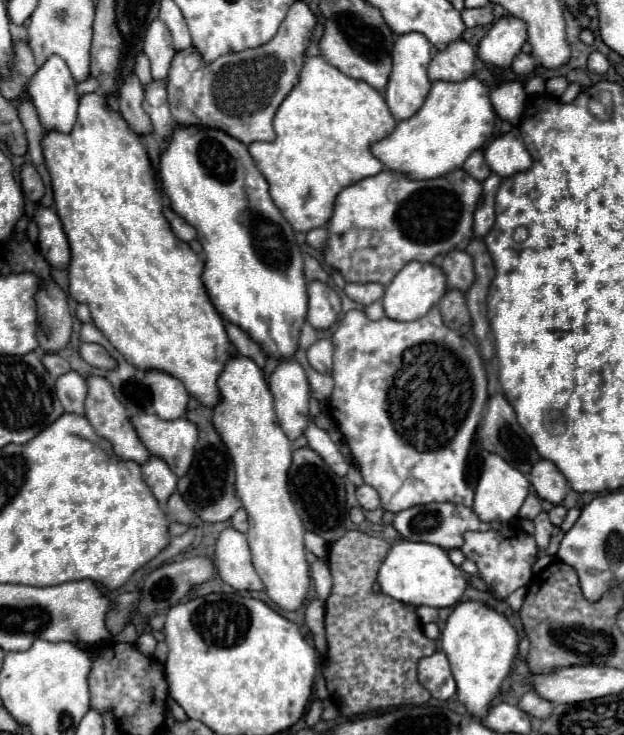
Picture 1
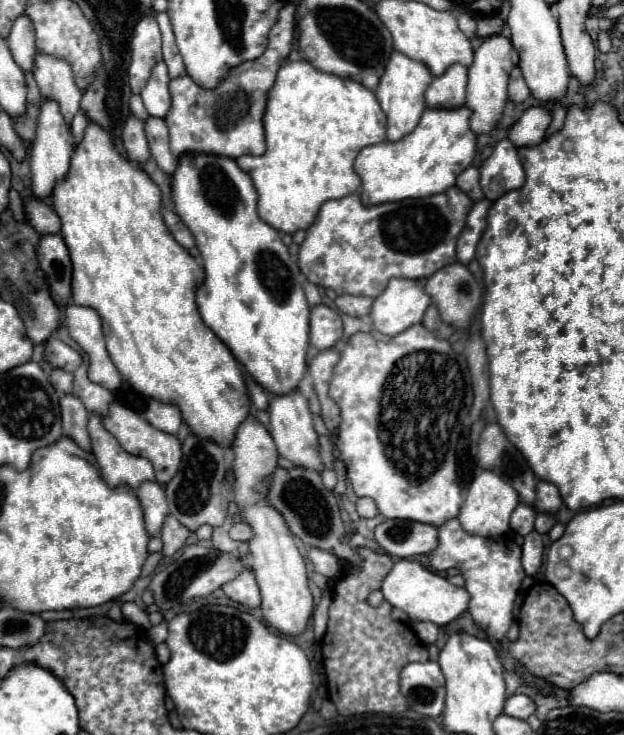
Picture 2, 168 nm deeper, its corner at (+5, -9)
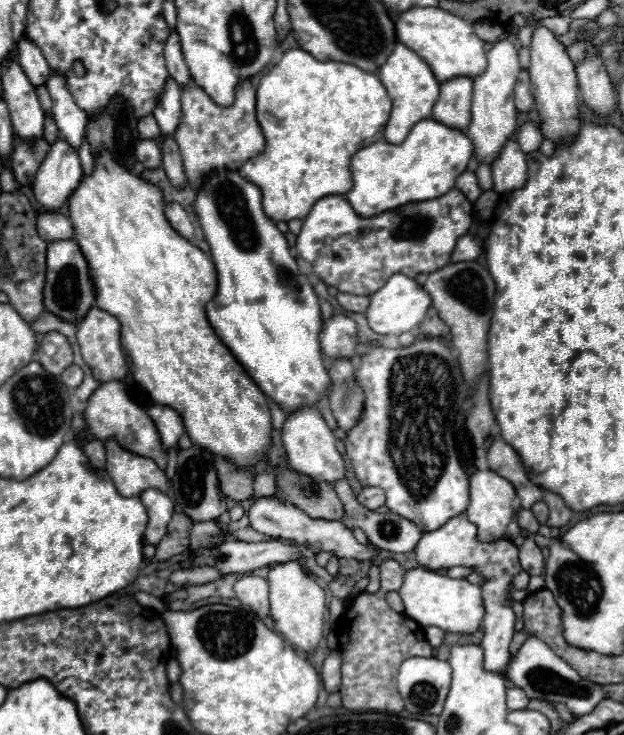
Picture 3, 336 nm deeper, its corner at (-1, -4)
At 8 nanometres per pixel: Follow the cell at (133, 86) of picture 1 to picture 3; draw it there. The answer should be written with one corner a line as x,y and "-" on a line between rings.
138,140
138,144
136,144
136,158
148,170
160,168
160,164
162,164
162,152
160,152
158,142
154,142
154,140

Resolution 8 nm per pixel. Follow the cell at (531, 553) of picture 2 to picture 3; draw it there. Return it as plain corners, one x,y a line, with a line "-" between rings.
524,540
520,552
518,552
522,570
526,570
530,576
540,576
544,572
544,558
540,548
534,544
534,540

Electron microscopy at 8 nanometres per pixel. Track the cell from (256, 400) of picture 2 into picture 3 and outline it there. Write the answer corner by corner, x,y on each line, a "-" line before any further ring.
270,402
270,412
272,412
272,424
274,424
274,430
282,432
282,424
284,424
284,420
286,420
286,414
284,414
282,408
280,408
278,404
274,404
274,402

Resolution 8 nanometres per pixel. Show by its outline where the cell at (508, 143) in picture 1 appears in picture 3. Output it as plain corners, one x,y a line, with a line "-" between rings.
506,142
502,154
492,164
492,180
494,192
498,194
518,190
526,184
526,154
520,150
518,142

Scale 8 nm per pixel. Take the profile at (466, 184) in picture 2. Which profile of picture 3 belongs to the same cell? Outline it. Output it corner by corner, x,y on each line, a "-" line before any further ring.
472,172
460,174
458,180
456,180
456,188
458,188
470,202
476,202
478,196
482,194
482,190
478,188
478,180
476,180
476,176
474,176

